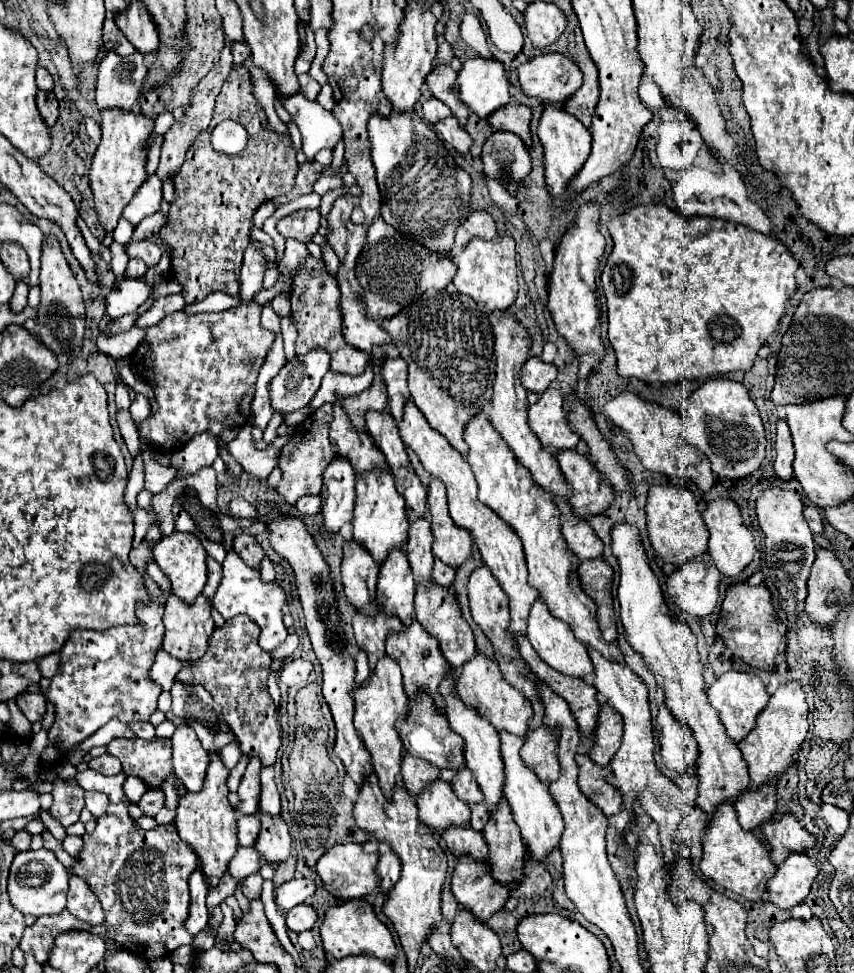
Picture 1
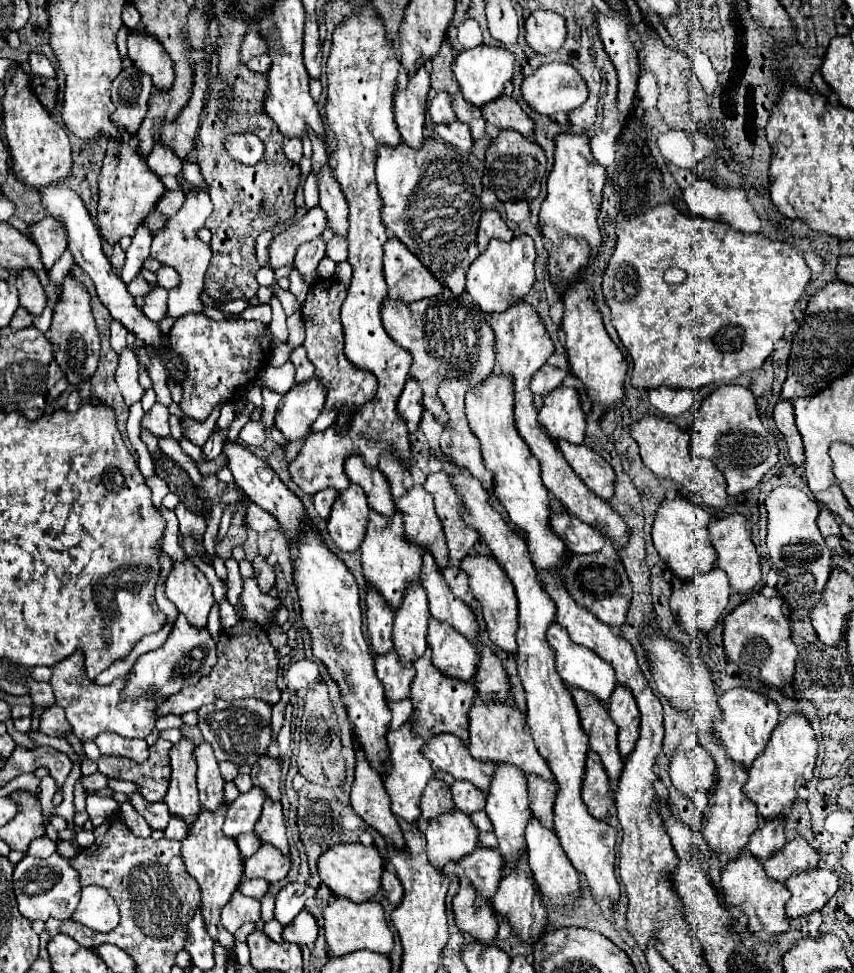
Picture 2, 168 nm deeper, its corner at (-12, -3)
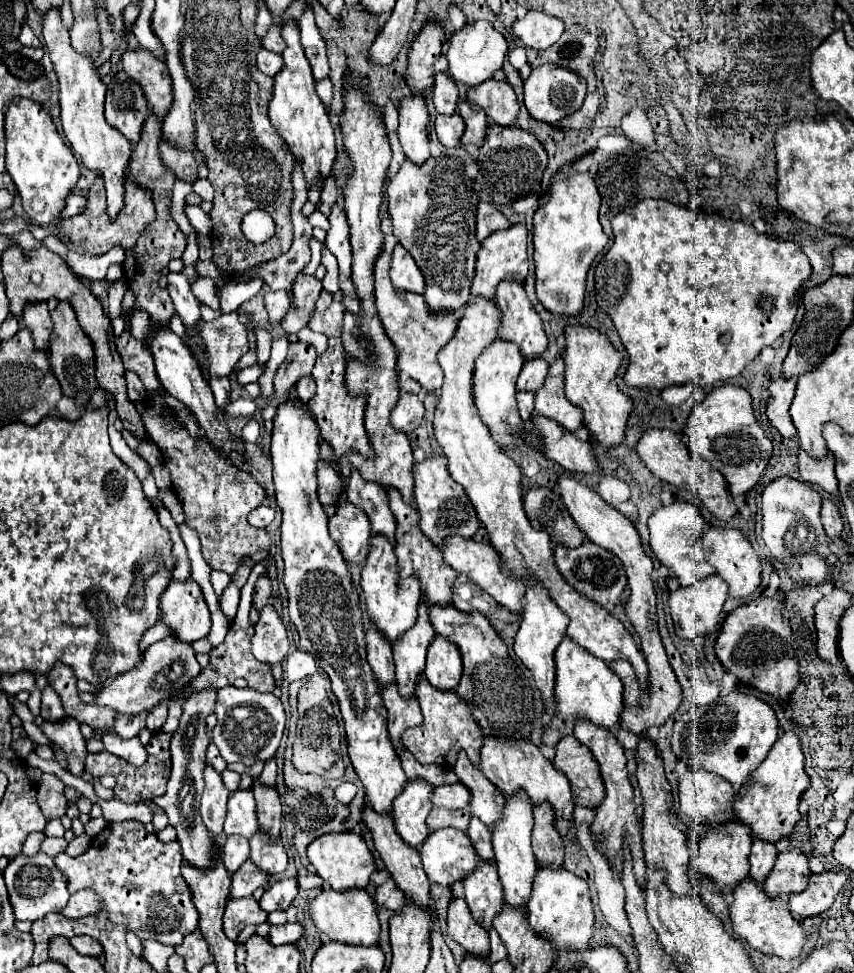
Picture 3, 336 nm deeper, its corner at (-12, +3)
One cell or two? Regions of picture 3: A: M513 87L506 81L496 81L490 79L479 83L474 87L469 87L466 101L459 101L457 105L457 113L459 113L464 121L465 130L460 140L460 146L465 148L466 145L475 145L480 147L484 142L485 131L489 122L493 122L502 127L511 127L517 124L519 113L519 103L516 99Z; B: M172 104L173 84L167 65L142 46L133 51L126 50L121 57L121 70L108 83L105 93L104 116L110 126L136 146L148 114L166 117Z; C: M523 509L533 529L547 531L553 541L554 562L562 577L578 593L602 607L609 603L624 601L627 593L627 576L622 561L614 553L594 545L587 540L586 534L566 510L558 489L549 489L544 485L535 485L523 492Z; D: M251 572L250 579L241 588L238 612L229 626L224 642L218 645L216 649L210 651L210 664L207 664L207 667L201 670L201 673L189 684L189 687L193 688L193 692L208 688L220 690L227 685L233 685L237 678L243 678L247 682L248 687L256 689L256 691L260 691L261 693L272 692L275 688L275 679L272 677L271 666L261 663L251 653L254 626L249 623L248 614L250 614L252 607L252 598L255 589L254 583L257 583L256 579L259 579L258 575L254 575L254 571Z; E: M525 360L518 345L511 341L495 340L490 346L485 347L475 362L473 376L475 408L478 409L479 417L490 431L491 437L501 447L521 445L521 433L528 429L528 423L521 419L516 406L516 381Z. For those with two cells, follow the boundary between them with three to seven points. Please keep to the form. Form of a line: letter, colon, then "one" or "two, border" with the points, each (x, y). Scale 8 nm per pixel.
A: two, border (466, 100), (475, 104), (489, 121)
B: two, border (121, 70), (140, 87), (150, 112)
C: two, border (586, 540), (578, 546), (572, 547), (556, 543), (554, 545)
D: one
E: one

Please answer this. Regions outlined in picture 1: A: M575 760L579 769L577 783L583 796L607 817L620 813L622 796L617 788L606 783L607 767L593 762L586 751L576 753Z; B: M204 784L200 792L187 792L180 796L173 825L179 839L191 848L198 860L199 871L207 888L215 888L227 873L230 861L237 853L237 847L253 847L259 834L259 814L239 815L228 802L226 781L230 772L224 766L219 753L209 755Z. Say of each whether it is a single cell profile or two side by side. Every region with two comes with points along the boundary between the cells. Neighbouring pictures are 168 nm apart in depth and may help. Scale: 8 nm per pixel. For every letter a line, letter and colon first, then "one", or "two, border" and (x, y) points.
A: one
B: two, border (238, 814), (234, 819), (234, 835), (239, 846)

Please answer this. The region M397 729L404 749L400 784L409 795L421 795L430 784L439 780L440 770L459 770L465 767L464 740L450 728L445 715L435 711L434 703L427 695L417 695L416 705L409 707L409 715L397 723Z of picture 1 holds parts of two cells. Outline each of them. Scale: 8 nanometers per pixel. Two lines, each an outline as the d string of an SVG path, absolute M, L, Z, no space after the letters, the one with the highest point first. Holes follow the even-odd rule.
M425 694L417 695L416 705L409 707L409 715L397 723L397 729L403 742L403 749L411 756L426 760L439 770L449 768L459 770L465 767L464 740L456 734L445 715L435 711L434 703Z
M403 751L400 784L409 795L419 796L430 784L439 780L440 770L426 760L411 756Z

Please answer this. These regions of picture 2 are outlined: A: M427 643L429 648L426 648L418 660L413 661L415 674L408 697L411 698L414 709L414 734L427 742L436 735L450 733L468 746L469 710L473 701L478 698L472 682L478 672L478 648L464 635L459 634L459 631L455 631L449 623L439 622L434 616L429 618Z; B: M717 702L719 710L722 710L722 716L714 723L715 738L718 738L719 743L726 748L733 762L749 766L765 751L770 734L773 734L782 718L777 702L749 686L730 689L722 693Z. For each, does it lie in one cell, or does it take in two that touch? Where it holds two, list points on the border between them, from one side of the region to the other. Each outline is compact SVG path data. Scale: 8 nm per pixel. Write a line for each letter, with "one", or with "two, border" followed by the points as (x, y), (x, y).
A: two, border (429, 647), (430, 658), (439, 670), (451, 677), (471, 681)
B: one

